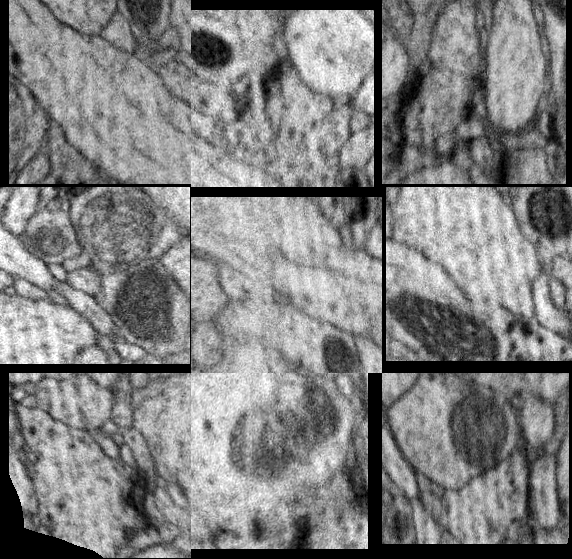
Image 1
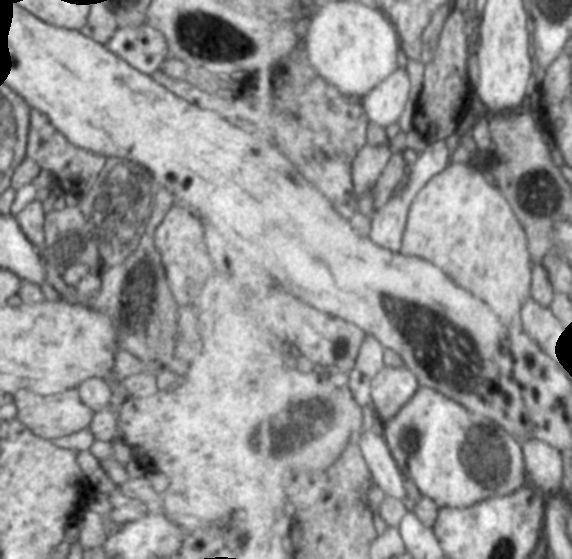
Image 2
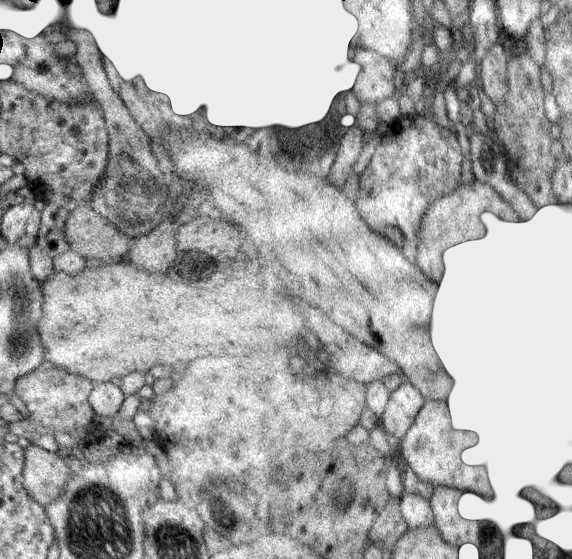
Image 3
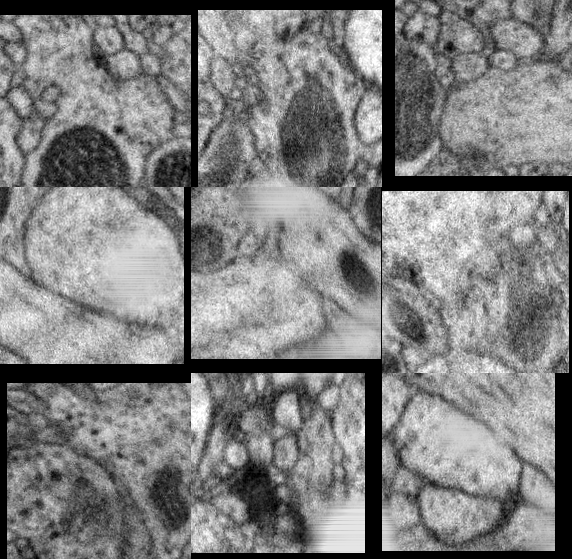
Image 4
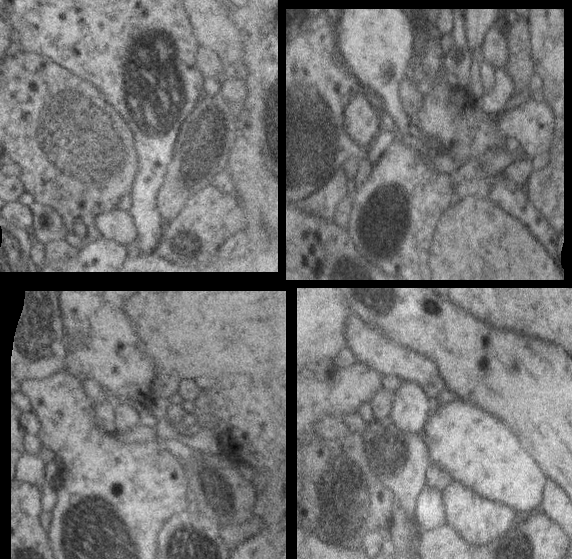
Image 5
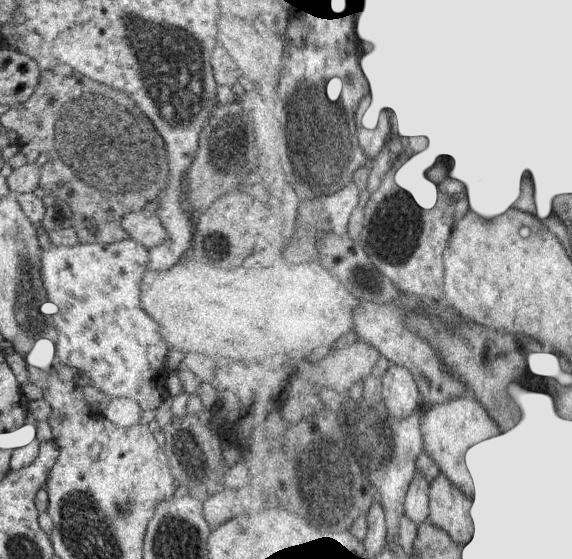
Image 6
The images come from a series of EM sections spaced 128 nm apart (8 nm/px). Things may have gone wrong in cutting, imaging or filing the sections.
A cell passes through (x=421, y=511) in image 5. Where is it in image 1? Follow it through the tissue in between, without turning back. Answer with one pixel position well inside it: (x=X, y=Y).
(x=430, y=536)

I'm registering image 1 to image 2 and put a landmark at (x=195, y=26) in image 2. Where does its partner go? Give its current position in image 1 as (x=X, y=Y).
(x=193, y=34)

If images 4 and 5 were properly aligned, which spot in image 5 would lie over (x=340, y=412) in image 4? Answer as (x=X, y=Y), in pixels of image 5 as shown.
(x=535, y=46)

